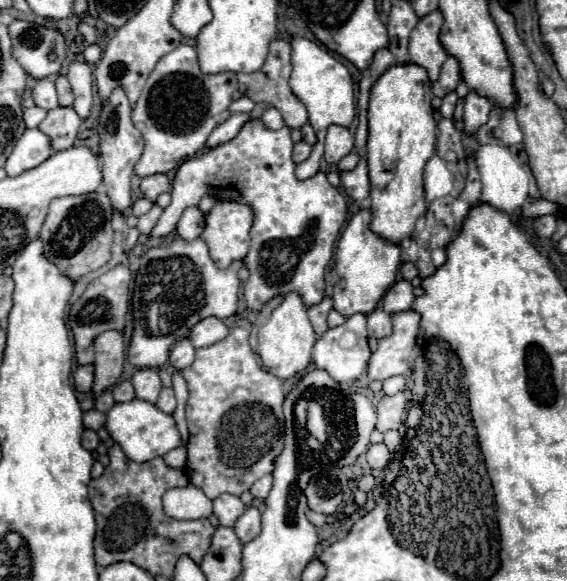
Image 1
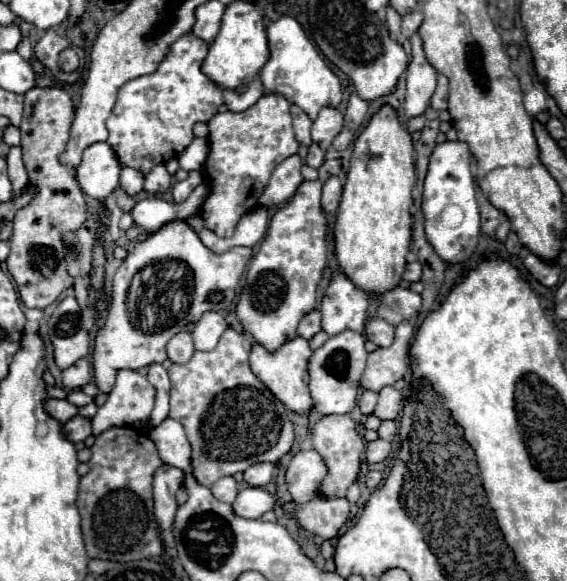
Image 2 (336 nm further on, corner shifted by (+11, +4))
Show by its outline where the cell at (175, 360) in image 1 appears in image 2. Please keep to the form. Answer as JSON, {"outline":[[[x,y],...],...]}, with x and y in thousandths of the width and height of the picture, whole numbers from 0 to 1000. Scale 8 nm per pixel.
{"outline":[[[316,571],[295,592],[295,613],[309,627],[333,623],[337,613],[340,613],[340,606],[344,606],[344,599],[340,599],[340,585],[337,585],[337,575],[333,571]]]}

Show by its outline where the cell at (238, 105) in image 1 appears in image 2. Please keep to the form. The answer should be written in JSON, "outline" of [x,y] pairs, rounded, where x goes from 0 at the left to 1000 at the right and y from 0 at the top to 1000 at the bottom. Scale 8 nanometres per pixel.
{"outline":[[[464,162],[429,193],[400,189],[393,196],[379,196],[365,213],[372,262],[358,296],[372,310],[372,330],[362,341],[351,372],[383,406],[404,410],[411,406],[425,372],[453,351],[453,341],[471,320],[489,279],[520,265],[527,244],[517,234],[510,176],[489,162]]]}

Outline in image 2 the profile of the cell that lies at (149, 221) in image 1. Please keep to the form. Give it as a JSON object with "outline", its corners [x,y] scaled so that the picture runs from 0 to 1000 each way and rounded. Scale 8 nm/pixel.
{"outline":[[[333,55],[298,79],[298,96],[291,96],[291,103],[280,110],[273,124],[238,134],[210,155],[206,179],[196,200],[189,203],[189,220],[192,220],[189,248],[199,255],[213,286],[231,286],[249,299],[259,299],[273,282],[312,272],[344,238],[340,234],[344,210],[369,210],[383,196],[383,186],[393,179],[390,151],[354,124],[354,107],[365,96],[365,86],[369,76]]]}

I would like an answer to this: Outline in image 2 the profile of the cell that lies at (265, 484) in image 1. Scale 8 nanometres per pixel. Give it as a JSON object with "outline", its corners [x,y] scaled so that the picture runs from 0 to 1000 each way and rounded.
{"outline":[[[474,795],[450,799],[429,812],[429,823],[439,836],[471,836],[481,826],[481,809],[485,809],[485,802]]]}

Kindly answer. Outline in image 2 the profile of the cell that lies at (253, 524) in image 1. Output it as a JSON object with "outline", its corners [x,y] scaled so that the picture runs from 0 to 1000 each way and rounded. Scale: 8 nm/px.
{"outline":[[[429,840],[411,864],[411,878],[425,892],[460,892],[485,871],[489,857],[464,840]]]}

